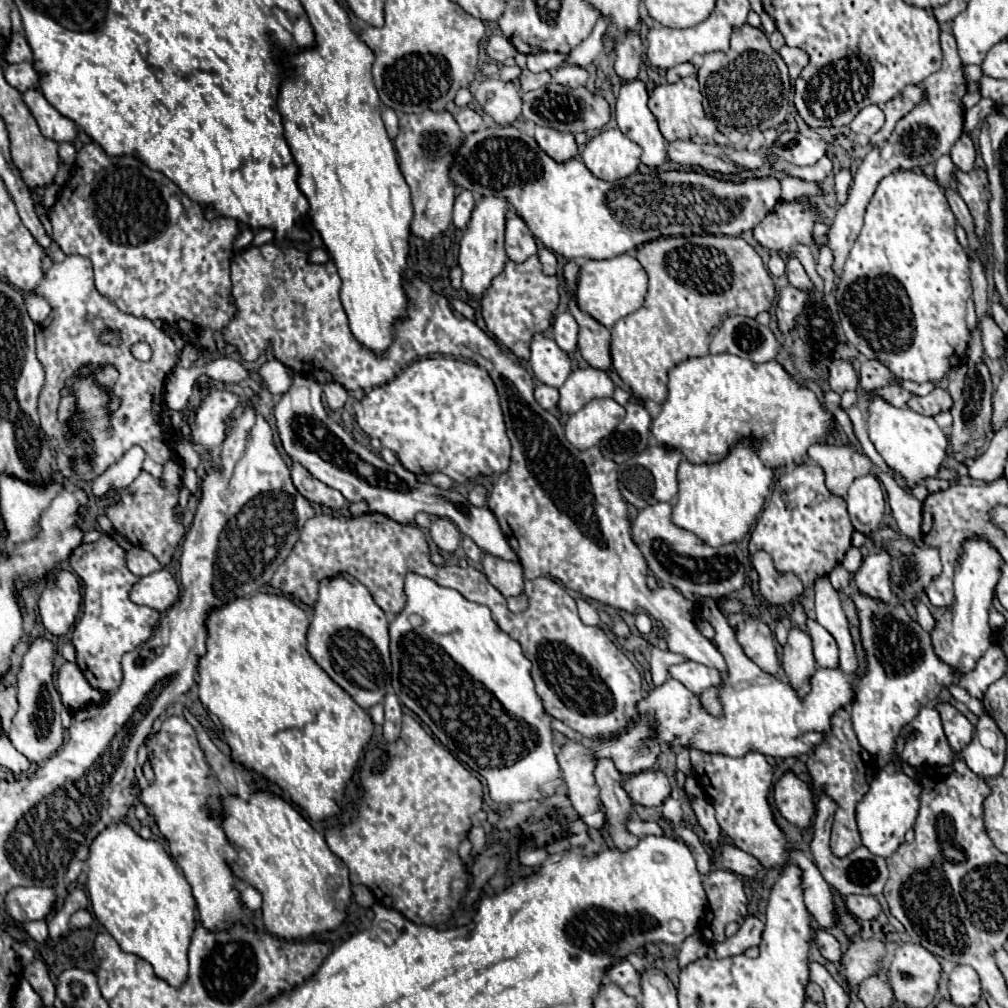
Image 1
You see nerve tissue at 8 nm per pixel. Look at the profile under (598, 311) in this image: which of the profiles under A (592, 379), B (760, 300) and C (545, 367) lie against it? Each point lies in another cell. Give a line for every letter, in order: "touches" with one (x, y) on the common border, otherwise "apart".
A: apart
B: touches (646, 290)
C: apart

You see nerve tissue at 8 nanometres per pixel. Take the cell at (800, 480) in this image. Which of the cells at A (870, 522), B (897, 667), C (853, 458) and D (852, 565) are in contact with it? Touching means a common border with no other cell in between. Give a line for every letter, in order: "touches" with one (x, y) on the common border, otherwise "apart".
A: touches (848, 514)
B: touches (833, 569)
C: touches (824, 479)
D: touches (845, 555)

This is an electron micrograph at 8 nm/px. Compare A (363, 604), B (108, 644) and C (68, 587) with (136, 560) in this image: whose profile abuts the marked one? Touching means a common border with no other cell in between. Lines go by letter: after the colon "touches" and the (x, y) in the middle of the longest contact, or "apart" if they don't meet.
A: apart
B: touches (126, 566)
C: apart

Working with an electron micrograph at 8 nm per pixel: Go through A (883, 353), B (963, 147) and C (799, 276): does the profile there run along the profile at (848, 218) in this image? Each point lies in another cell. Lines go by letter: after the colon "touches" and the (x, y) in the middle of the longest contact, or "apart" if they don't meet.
A: touches (865, 211)
B: touches (955, 142)
C: apart

